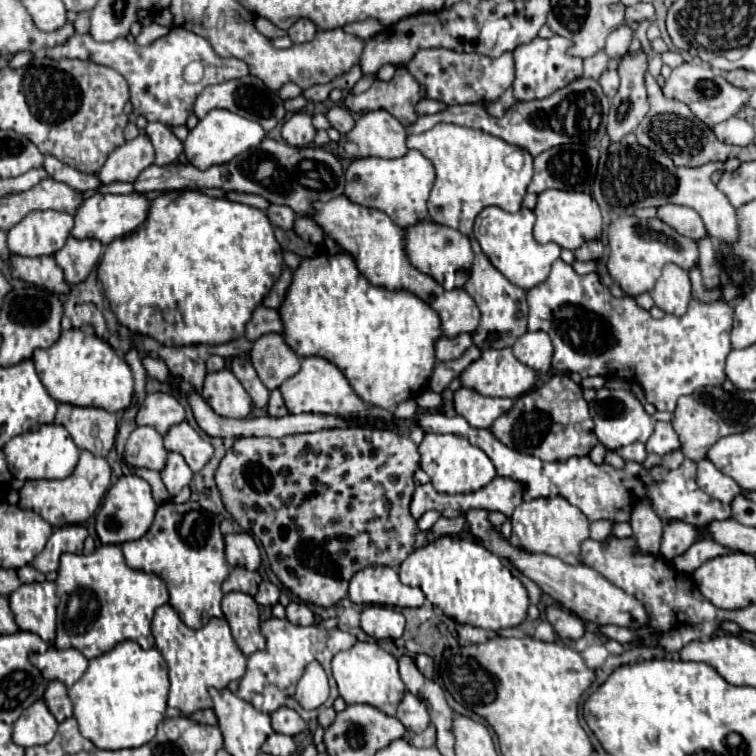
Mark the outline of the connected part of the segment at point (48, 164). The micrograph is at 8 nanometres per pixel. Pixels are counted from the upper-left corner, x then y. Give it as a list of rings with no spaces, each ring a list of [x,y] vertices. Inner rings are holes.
[[[46,156],[44,158],[44,168],[48,170],[48,174],[58,180],[58,182],[64,182],[68,186],[72,186],[74,190],[80,190],[80,192],[86,192],[86,190],[98,190],[102,186],[102,182],[92,176],[92,174],[82,174],[66,164],[62,164],[58,158],[54,156]]]

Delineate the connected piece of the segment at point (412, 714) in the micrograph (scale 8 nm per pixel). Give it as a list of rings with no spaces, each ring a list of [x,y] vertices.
[[[406,692],[406,696],[402,698],[396,718],[400,718],[400,722],[406,726],[410,734],[422,734],[430,724],[426,706],[410,692]]]

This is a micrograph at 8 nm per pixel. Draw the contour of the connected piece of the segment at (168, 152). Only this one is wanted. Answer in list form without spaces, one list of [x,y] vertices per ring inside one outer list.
[[[148,122],[146,134],[154,144],[156,150],[156,162],[158,166],[166,166],[178,160],[178,156],[184,152],[182,142],[172,134],[172,130],[160,122]]]

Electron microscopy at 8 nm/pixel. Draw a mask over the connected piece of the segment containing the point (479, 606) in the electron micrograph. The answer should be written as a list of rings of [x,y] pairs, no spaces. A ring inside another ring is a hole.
[[[442,536],[434,544],[414,550],[400,566],[400,580],[408,586],[418,586],[426,600],[458,624],[470,624],[492,632],[522,624],[530,604],[522,582],[512,576],[510,568],[496,554],[474,540],[456,536]]]

